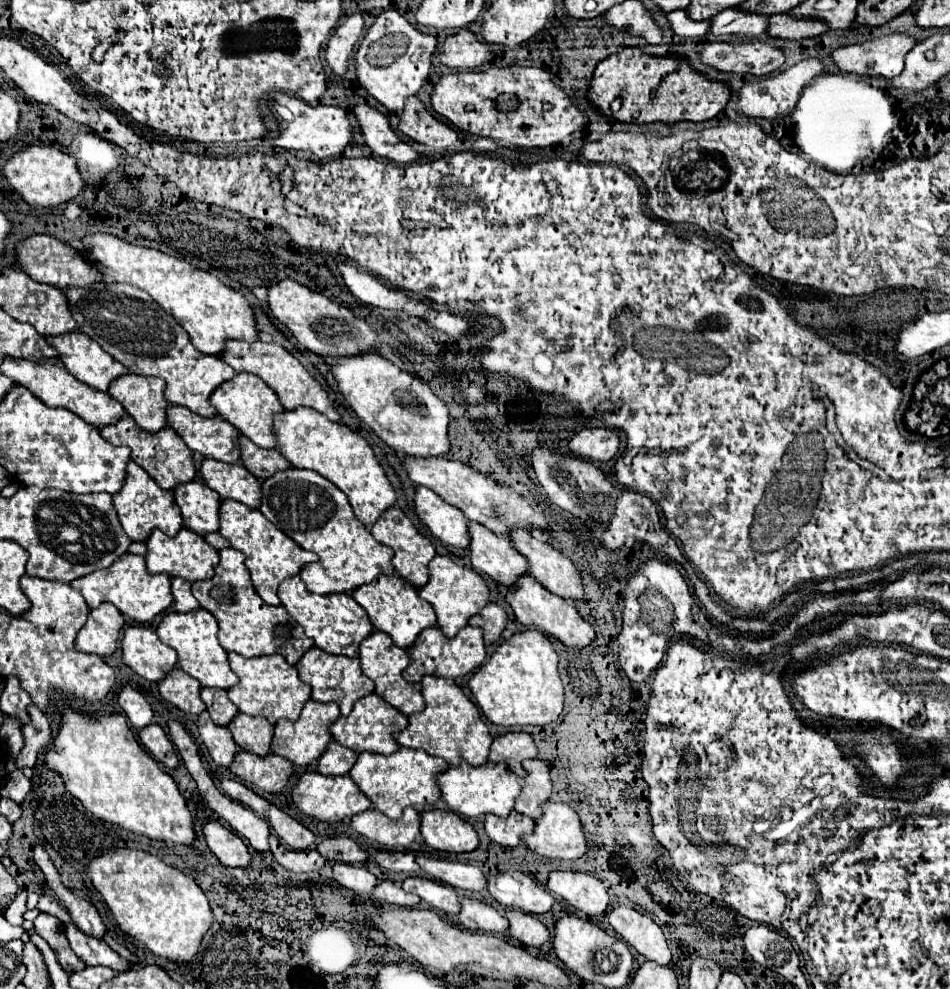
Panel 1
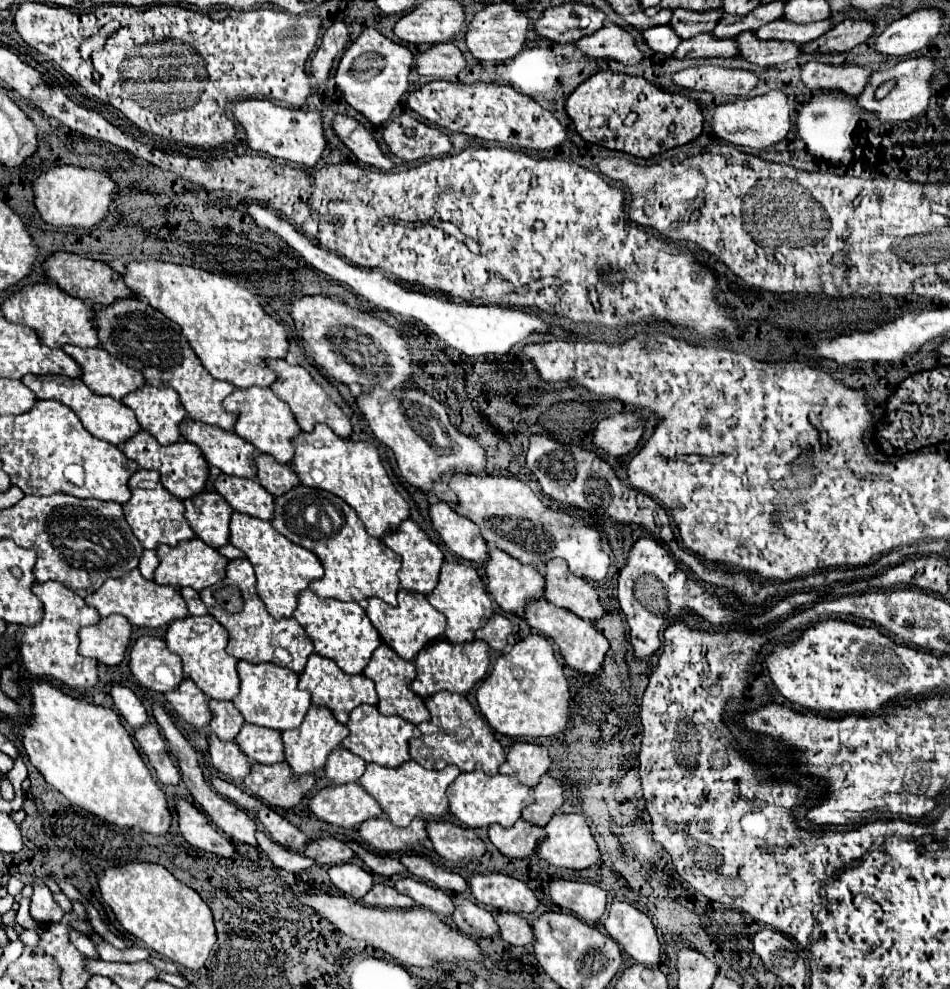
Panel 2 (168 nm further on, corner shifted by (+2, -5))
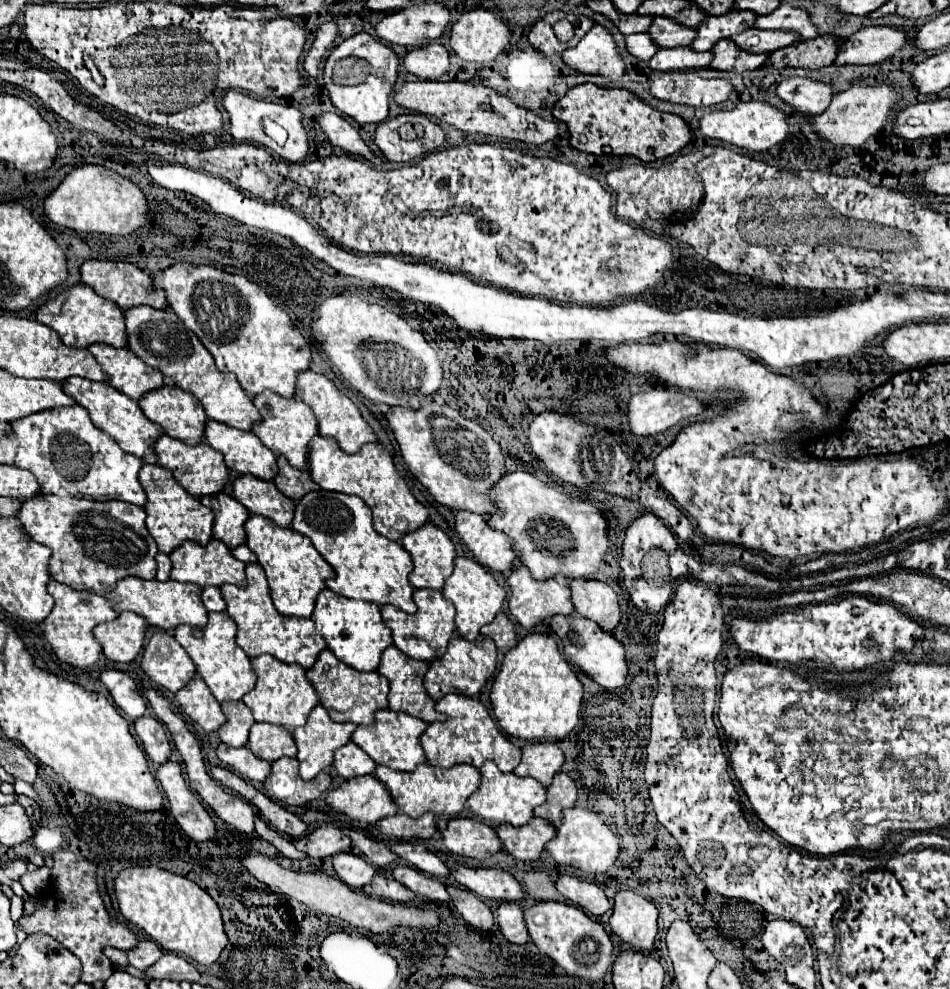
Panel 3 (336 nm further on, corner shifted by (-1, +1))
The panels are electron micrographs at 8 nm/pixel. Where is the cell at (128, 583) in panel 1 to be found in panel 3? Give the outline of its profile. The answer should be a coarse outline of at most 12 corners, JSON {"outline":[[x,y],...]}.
{"outline":[[122,578],[110,600],[172,630],[204,626],[198,584]]}

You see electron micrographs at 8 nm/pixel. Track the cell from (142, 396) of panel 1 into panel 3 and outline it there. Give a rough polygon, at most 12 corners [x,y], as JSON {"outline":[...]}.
{"outline":[[178,386],[148,392],[142,412],[164,432],[196,446],[208,416]]}

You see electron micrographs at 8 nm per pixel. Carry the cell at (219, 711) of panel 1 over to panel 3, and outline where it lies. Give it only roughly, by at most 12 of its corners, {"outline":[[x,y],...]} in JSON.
{"outline":[[222,702],[226,724],[218,730],[228,746],[246,746],[254,724],[244,702]]}

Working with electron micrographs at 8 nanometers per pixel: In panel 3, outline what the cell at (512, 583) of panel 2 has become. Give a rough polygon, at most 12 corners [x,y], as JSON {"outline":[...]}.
{"outline":[[526,566],[506,578],[510,612],[530,630],[572,616],[572,592],[558,578],[532,578]]}

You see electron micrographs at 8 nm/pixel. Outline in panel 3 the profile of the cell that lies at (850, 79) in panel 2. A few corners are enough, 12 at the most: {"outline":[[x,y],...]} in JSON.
{"outline":[[786,78],[776,96],[804,116],[824,112],[832,86]]}

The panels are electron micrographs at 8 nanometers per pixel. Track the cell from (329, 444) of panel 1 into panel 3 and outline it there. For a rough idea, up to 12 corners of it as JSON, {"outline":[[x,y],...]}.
{"outline":[[310,442],[322,490],[360,496],[376,532],[398,542],[428,522],[382,444],[346,454]]}

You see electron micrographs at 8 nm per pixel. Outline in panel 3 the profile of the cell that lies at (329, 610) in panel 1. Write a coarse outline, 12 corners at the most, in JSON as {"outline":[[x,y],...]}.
{"outline":[[324,590],[312,620],[338,660],[378,668],[392,646],[374,602]]}

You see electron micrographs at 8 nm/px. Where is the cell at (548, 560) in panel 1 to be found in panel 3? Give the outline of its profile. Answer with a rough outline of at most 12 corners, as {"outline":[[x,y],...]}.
{"outline":[[570,580],[576,614],[604,632],[620,624],[618,594],[600,580]]}

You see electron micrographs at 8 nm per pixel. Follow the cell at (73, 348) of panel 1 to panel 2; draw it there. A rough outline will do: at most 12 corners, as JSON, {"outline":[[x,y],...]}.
{"outline":[[67,344],[81,382],[95,394],[121,400],[145,384],[103,348]]}

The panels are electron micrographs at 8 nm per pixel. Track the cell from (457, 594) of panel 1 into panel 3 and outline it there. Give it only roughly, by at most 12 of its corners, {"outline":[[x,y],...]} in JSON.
{"outline":[[456,558],[442,594],[458,634],[476,640],[506,590],[472,558]]}

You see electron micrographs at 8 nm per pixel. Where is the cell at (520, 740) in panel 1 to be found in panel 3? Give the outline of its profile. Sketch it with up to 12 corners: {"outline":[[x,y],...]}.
{"outline":[[558,744],[522,748],[516,776],[532,776],[546,788],[562,770]]}

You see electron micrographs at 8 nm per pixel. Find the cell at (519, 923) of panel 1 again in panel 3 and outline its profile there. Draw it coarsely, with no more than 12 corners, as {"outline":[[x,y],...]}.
{"outline":[[516,902],[498,906],[498,926],[512,944],[528,940],[524,914]]}

